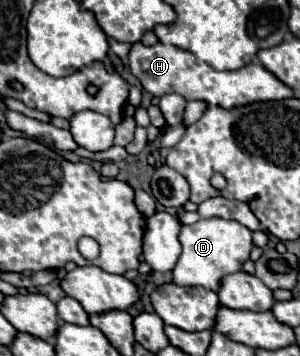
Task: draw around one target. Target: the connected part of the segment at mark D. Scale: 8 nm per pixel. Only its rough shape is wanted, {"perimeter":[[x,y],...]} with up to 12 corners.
{"perimeter":[[236,220],[182,226],[178,286],[218,290],[250,258]]}

